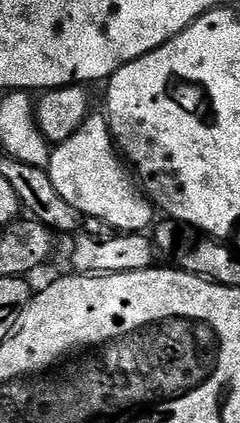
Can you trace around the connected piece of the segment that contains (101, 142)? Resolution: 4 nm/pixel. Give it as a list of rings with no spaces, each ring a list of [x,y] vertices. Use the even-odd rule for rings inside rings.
[[[89,115],[82,127],[70,135],[70,139],[52,149],[52,158],[46,171],[54,187],[58,187],[58,195],[62,195],[66,203],[88,217],[106,222],[109,230],[138,233],[147,230],[148,224],[153,224],[154,206],[126,168],[112,139],[112,132],[108,129],[107,116]]]

